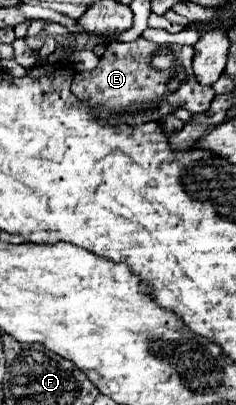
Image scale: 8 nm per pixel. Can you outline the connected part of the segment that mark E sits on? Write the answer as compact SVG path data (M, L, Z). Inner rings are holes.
M138 37L132 43L108 43L104 57L98 61L94 71L76 73L72 81L72 93L88 103L94 109L94 117L104 125L144 125L150 121L160 123L166 115L174 113L174 109L184 107L190 113L206 113L216 93L208 85L200 85L196 77L192 77L192 47L170 45L158 47L144 37ZM160 51L172 53L172 63L166 69L156 69L152 65L154 57Z

